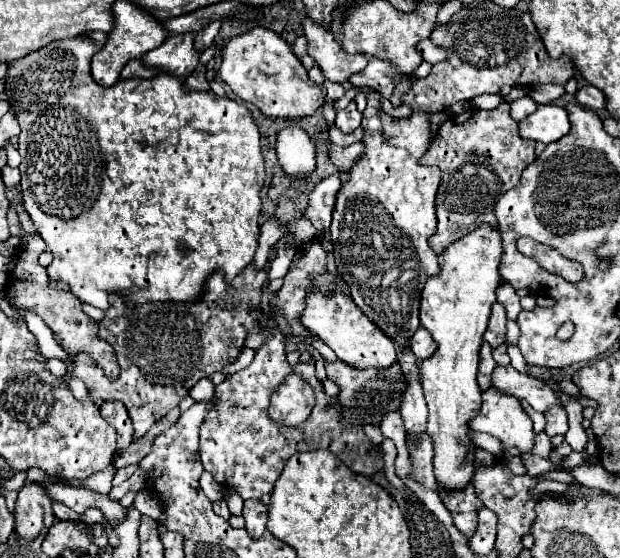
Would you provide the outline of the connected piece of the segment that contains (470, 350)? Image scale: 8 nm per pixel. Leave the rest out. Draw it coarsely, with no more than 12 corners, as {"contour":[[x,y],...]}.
{"contour":[[500,233],[442,253],[420,303],[426,433],[444,491],[474,477],[478,351],[496,303]]}

